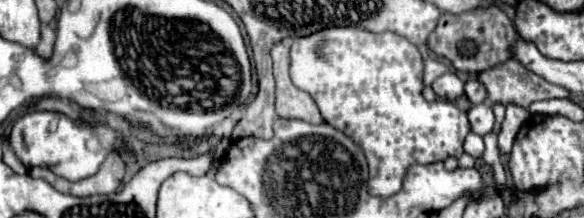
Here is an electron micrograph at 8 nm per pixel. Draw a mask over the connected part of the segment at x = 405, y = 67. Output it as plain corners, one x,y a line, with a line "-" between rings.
358,27
348,29
324,29
292,43
290,75
298,89
312,93
326,123
352,137
366,155
370,167
368,193
378,197
390,197
402,189
408,167
416,163
444,161
446,157
460,157
464,153
462,143
470,133
470,123
464,111
446,109
444,101
428,103
422,97
422,57
418,49
396,33
368,33

